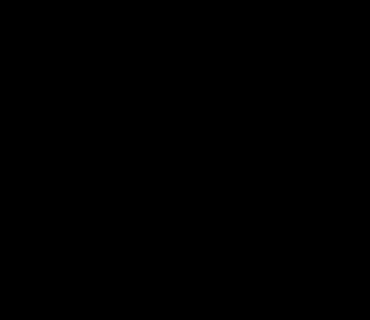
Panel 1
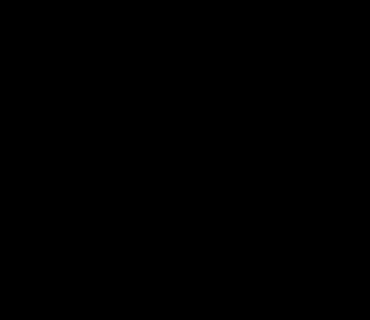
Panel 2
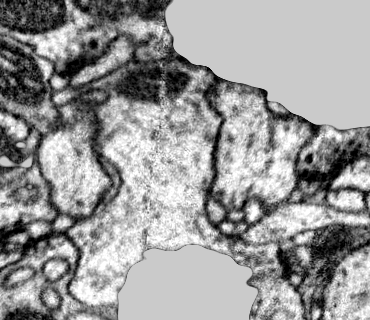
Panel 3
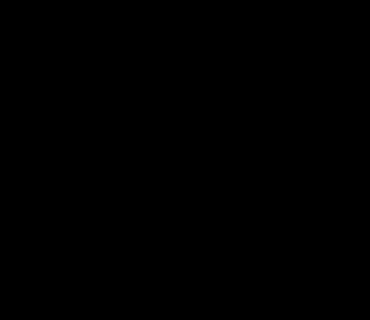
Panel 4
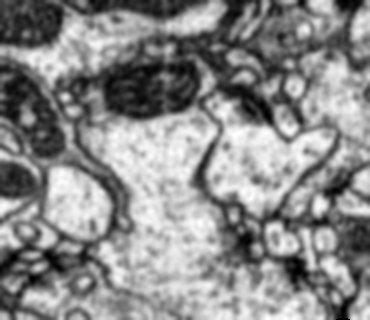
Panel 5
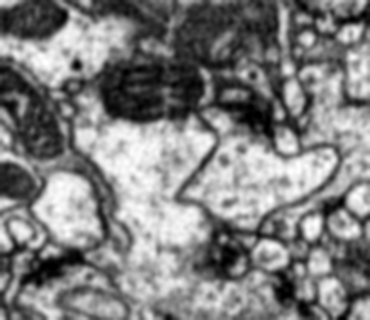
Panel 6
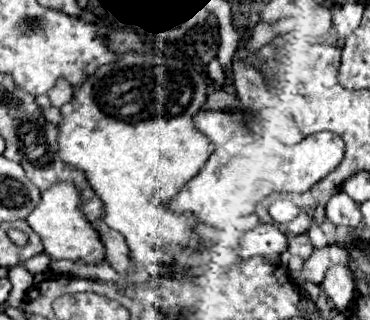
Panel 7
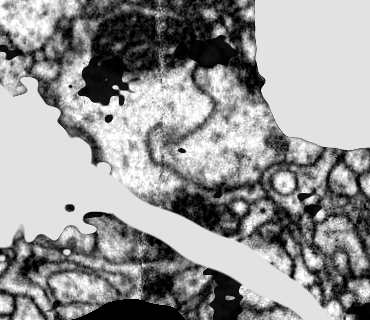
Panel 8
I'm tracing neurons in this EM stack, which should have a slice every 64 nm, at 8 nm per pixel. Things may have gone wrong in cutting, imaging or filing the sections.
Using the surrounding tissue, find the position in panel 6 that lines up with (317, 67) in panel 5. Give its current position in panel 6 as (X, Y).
(319, 82)

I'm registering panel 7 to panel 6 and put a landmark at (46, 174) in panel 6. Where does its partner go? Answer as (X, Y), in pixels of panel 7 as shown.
(43, 183)

